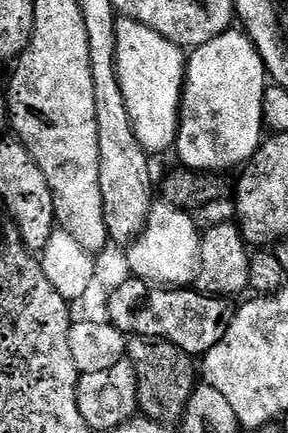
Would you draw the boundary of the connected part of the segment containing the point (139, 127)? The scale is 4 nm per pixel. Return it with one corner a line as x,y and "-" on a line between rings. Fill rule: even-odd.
132,19
120,20
115,33
115,66
134,126
134,137
148,154
170,150
179,133
179,106
185,76
184,50
149,26

